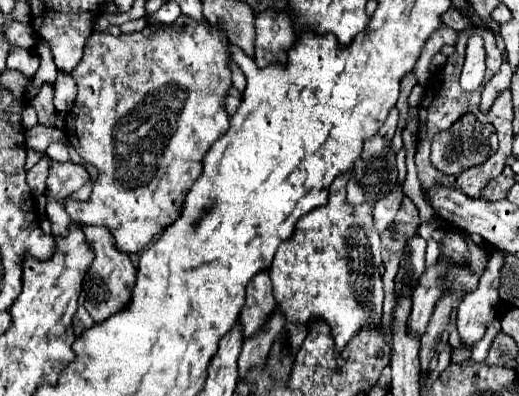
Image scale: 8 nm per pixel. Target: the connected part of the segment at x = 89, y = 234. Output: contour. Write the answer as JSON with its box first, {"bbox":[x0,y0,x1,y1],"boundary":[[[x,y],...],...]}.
{"bbox":[82,225,136,323],"boundary":[[[82,225],[82,233],[86,235],[86,243],[94,251],[94,261],[88,267],[86,277],[84,277],[84,291],[86,291],[84,307],[92,315],[92,319],[96,323],[100,323],[100,321],[108,319],[110,315],[114,315],[116,311],[120,311],[122,305],[126,305],[130,301],[130,291],[132,291],[134,279],[136,279],[136,267],[132,265],[128,253],[118,251],[116,239],[112,237],[112,233],[106,227]]]}

